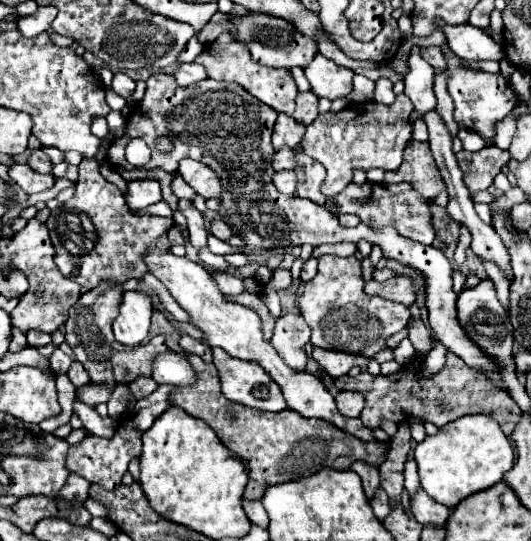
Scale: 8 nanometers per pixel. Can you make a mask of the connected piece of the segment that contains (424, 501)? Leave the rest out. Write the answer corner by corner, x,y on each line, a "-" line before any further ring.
421,487
411,497
411,511
421,525
445,525
449,519
449,509
435,503

